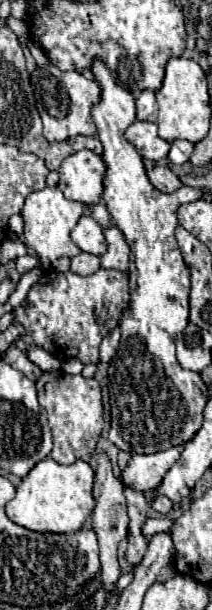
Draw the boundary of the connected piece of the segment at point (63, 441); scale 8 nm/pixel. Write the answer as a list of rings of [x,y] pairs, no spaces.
[[[63,370],[45,372],[37,380],[39,404],[47,410],[49,426],[53,432],[51,458],[59,464],[73,464],[75,460],[91,462],[97,452],[97,442],[103,428],[103,406],[101,386],[95,378],[83,378],[81,374],[71,376]]]

